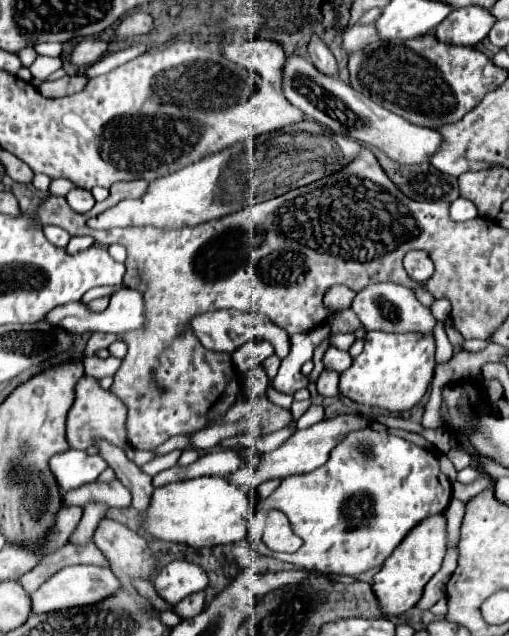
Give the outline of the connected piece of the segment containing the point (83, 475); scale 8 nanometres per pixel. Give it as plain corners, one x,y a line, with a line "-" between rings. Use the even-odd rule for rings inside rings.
68,449
50,459
50,473
54,475
60,491
94,483
104,469
108,469
108,463
100,455
88,455
78,449

